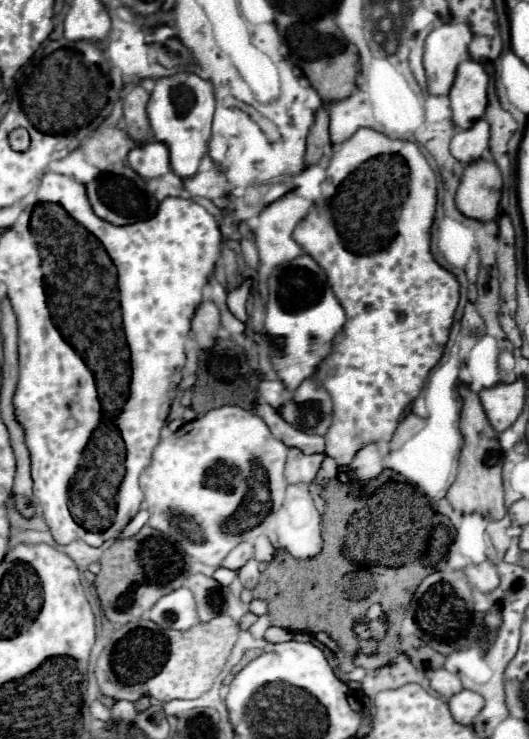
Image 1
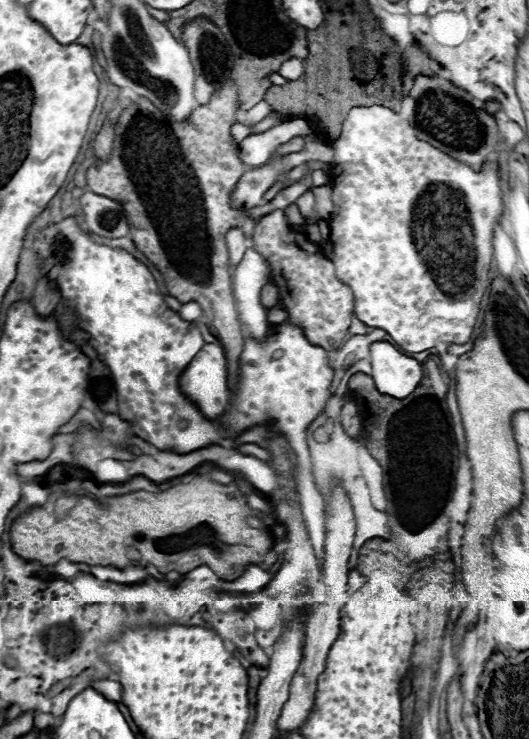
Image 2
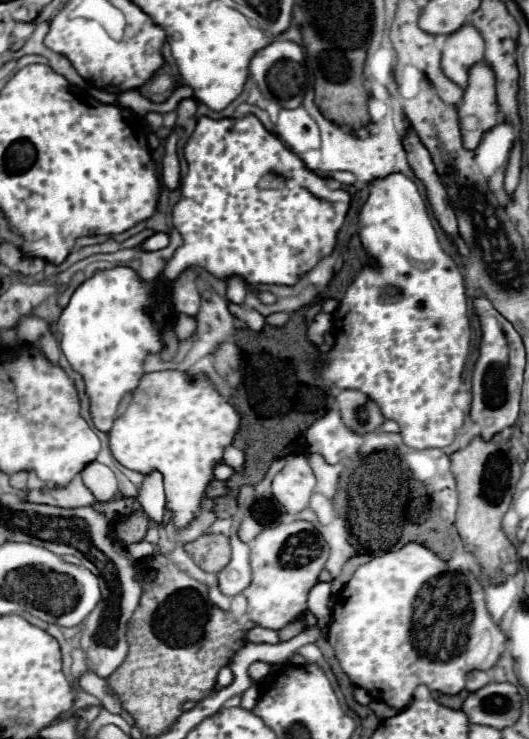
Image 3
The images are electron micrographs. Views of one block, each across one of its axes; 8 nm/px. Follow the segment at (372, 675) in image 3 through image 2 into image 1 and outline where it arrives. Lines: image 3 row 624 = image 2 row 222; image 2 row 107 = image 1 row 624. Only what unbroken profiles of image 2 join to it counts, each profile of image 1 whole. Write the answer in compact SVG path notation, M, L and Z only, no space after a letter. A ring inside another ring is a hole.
M372 604L366 612L366 616L370 618L370 624L356 624L354 630L360 638L360 646L364 654L374 654L378 648L378 642L384 638L386 632L386 624L384 624L384 612L380 608L380 604Z

